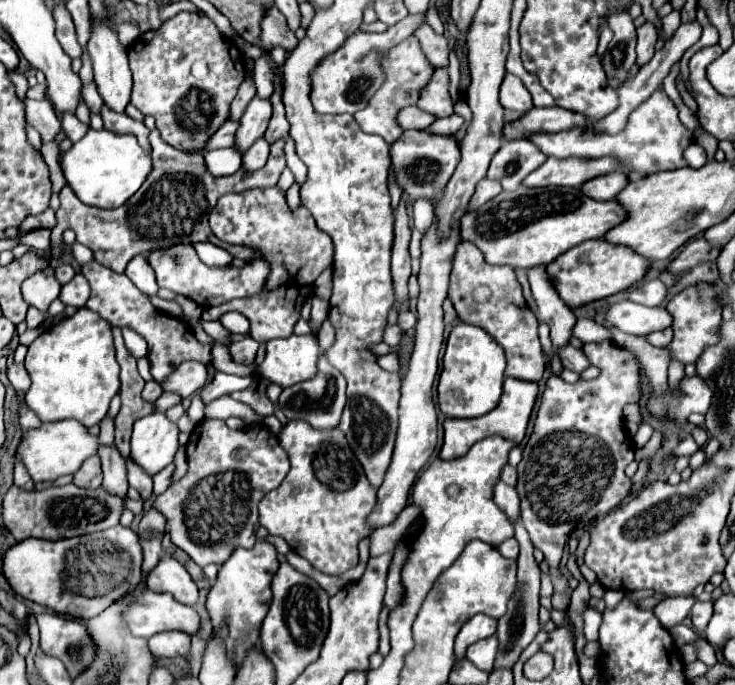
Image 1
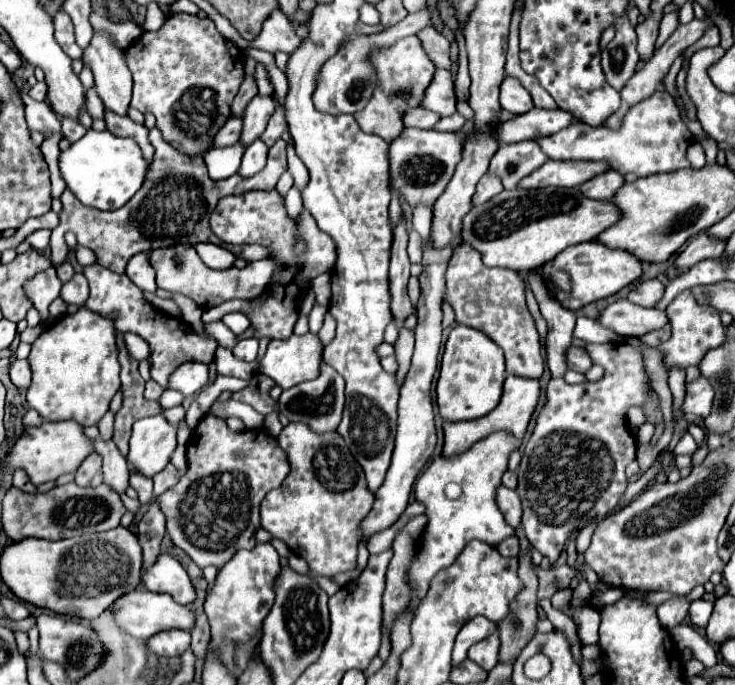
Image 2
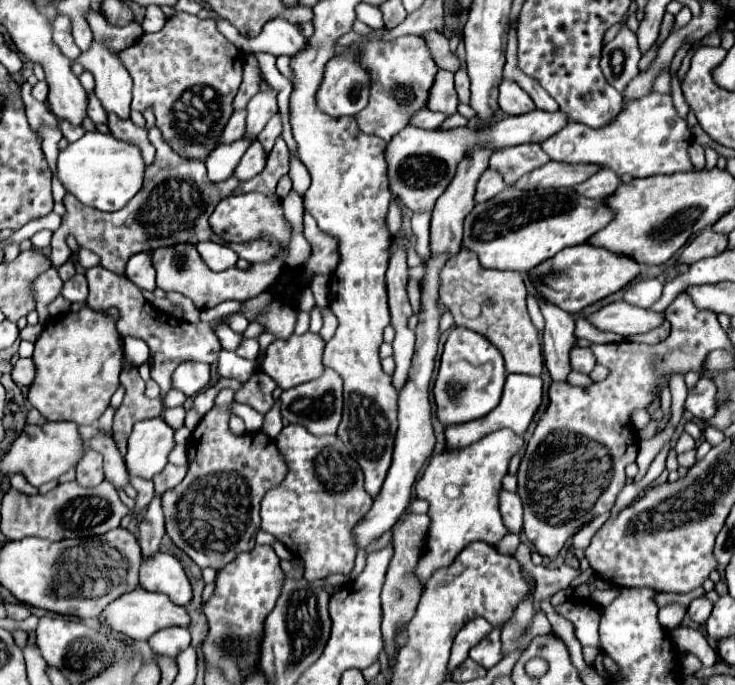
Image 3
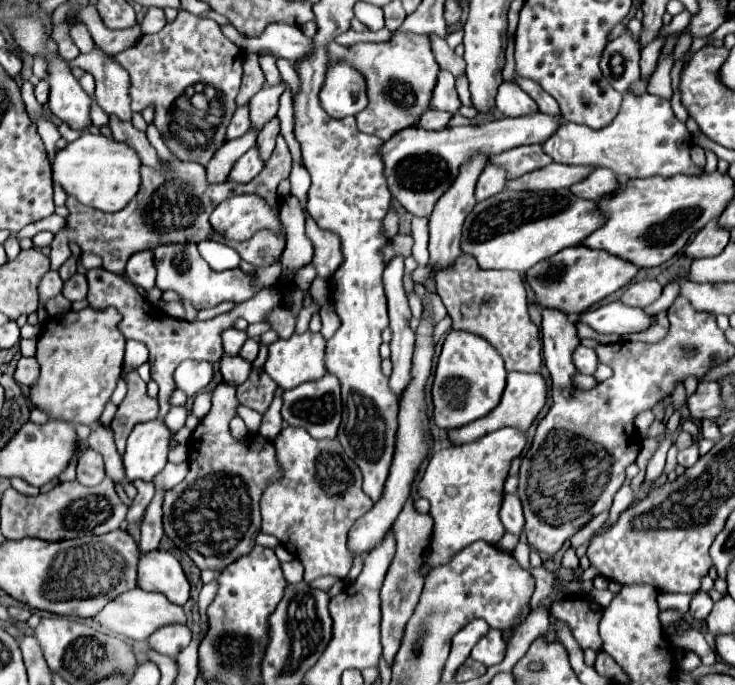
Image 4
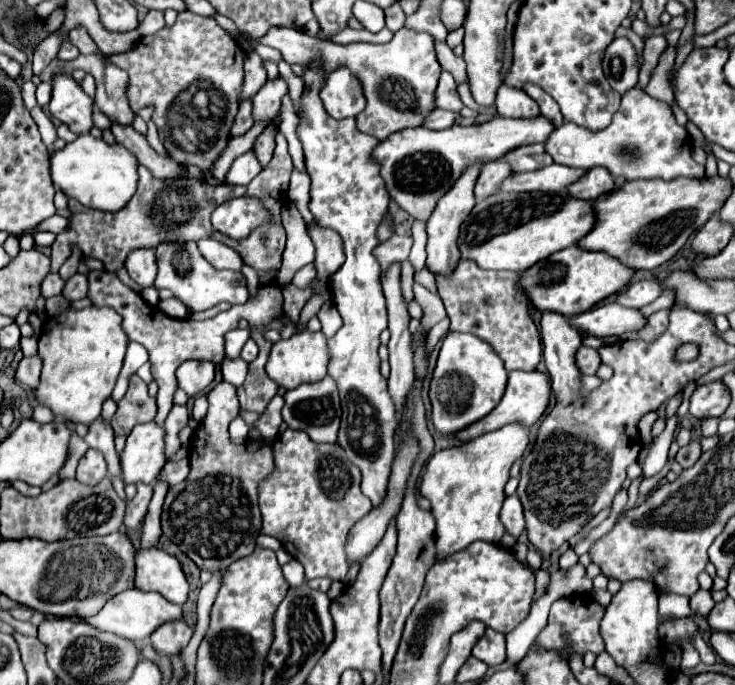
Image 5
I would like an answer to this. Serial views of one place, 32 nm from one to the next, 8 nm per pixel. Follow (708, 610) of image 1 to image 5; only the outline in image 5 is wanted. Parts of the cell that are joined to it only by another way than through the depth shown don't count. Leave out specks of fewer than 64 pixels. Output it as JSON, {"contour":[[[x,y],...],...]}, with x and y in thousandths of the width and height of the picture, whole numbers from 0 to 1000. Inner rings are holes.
{"contour":[[[950,861],[947,867],[939,870],[939,888],[941,888],[941,896],[955,896],[955,899],[963,899],[966,896],[966,888],[971,885],[974,879],[969,876],[969,867],[963,861]]]}

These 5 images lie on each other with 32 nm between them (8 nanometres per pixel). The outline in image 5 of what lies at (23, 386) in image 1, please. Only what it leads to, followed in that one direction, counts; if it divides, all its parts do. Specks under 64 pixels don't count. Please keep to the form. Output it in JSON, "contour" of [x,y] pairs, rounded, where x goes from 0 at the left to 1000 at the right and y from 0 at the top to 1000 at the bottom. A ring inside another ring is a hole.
{"contour":[[[52,517],[30,523],[22,543],[22,555],[38,566],[49,566],[54,561],[54,540],[57,540],[57,523]]]}

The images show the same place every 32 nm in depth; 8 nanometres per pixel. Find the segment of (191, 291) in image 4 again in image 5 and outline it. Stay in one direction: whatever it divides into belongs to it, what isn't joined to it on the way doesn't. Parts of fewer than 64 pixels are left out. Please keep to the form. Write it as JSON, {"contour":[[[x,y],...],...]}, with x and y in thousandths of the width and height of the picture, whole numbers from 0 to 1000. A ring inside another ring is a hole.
{"contour":[[[220,353],[212,359],[212,377],[215,377],[215,403],[212,403],[210,418],[229,420],[261,455],[288,450],[299,441],[310,441],[316,447],[335,444],[340,435],[332,403],[327,397],[294,394],[291,388],[286,388],[272,371],[267,353]]]}

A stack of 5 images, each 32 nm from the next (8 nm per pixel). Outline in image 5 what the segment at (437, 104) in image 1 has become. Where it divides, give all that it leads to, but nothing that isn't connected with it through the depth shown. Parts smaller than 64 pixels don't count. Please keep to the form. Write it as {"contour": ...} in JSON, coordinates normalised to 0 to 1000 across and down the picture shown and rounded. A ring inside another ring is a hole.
{"contour":[[[601,105],[601,111],[599,111],[596,131],[593,131],[593,149],[596,149],[596,158],[604,158],[604,161],[626,164],[631,158],[626,140],[623,140],[623,131],[620,131],[620,120],[615,117],[615,108],[610,108],[610,105]]]}

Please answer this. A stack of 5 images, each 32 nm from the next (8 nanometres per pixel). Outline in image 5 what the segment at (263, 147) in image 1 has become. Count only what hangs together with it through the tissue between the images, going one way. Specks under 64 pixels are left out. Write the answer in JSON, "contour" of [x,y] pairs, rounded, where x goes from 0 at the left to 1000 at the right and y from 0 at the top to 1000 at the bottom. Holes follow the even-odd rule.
{"contour":[[[340,219],[340,222],[335,222],[335,225],[329,225],[329,228],[324,228],[324,231],[318,234],[318,239],[313,242],[313,248],[310,248],[310,254],[307,254],[305,269],[310,269],[310,272],[337,272],[337,269],[343,266],[343,260],[346,260],[354,248],[356,248],[356,245],[354,245],[354,239],[351,239],[346,222]]]}

